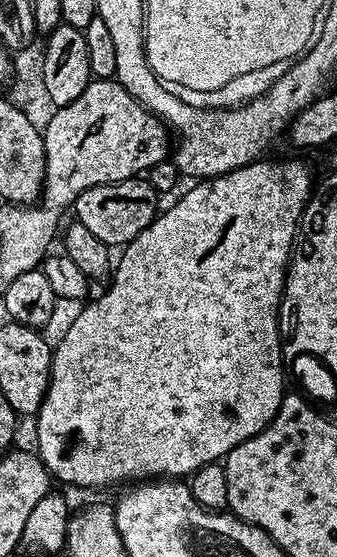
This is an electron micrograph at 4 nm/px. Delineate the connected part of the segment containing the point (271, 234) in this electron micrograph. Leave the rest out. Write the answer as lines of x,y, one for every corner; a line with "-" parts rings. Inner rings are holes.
265,160
251,161
218,177
198,180
194,184
197,186
187,190
166,213
165,210
158,212
152,223
134,241
124,246
122,253
125,254
112,270
109,290
98,301
82,304
77,318
66,327
61,342
52,350
53,371
49,389
41,409
35,414
35,453
56,480
58,477
81,489
101,489
104,485
117,485
120,481
137,483
142,479
185,479
199,467
220,462
226,453
263,431
263,427
275,419
275,411
279,411
281,399
287,392
279,328
281,295
285,291
285,275
299,233
301,215
311,196
311,185
309,189
309,173
299,162

